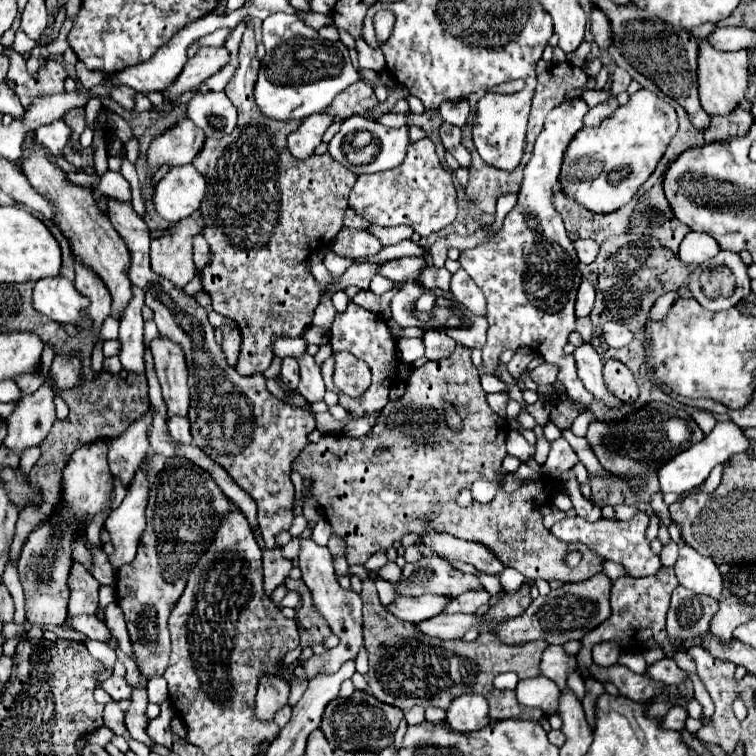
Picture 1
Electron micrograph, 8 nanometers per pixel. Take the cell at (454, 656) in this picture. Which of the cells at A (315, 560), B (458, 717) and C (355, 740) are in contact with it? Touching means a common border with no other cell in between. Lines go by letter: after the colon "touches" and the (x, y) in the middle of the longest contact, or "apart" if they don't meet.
A: touches (362, 618)
B: touches (474, 693)
C: touches (386, 703)

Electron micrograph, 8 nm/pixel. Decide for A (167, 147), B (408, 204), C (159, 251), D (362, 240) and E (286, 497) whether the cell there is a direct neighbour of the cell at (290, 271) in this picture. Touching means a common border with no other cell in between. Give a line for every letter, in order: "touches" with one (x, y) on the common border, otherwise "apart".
A: touches (200, 151)
B: touches (351, 190)
C: touches (203, 221)
D: touches (335, 236)
E: touches (246, 376)

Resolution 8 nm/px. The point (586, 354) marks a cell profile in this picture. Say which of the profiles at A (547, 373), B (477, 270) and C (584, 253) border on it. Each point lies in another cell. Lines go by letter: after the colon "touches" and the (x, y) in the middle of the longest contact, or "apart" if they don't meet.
A: apart
B: touches (580, 379)
C: apart

